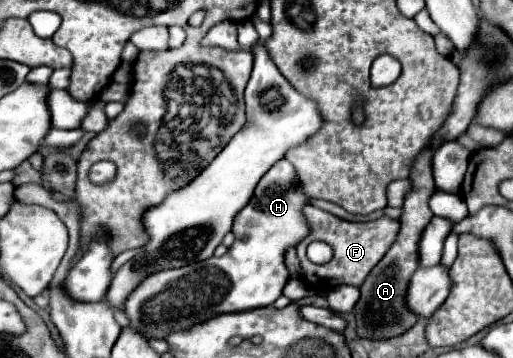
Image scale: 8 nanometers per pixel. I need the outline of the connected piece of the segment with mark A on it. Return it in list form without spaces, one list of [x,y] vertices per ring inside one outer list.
[[[436,137],[432,139],[430,147],[424,149],[418,159],[414,161],[410,181],[412,181],[412,191],[408,193],[404,201],[404,213],[400,217],[400,233],[388,253],[382,257],[382,261],[370,271],[366,281],[358,287],[360,289],[360,299],[354,305],[354,315],[356,315],[356,333],[364,339],[390,339],[394,335],[406,333],[416,321],[418,315],[412,313],[406,305],[406,291],[410,277],[418,269],[418,239],[422,237],[422,231],[426,223],[432,219],[432,211],[428,207],[428,199],[434,193],[434,179],[432,179],[432,151],[438,147]]]

